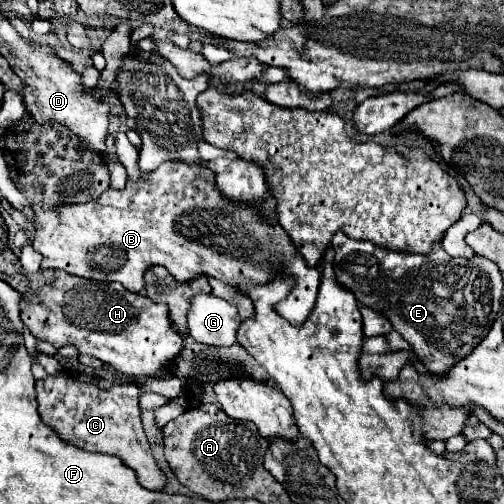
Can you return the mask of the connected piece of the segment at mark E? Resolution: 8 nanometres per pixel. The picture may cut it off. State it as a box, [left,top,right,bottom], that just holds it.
[331,232,503,376]

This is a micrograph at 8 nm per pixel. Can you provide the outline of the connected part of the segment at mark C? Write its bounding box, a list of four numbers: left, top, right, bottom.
[37,374,167,490]

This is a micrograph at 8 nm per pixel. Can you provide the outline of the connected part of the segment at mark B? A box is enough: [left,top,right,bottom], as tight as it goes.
[31,162,321,324]

